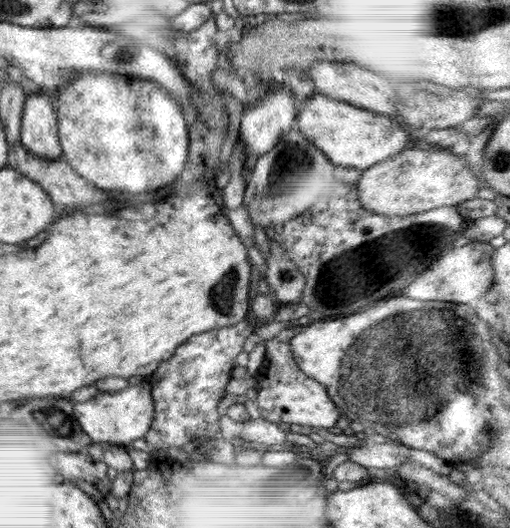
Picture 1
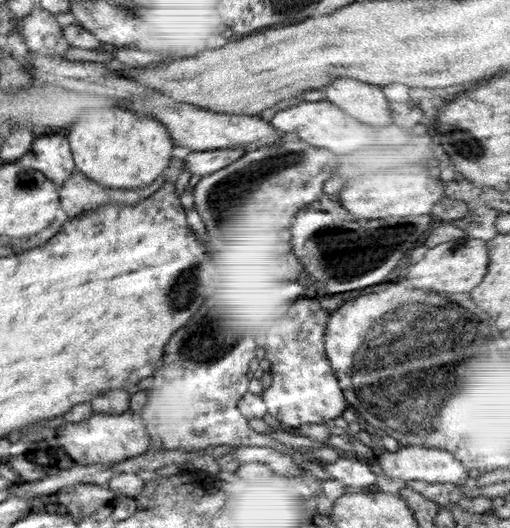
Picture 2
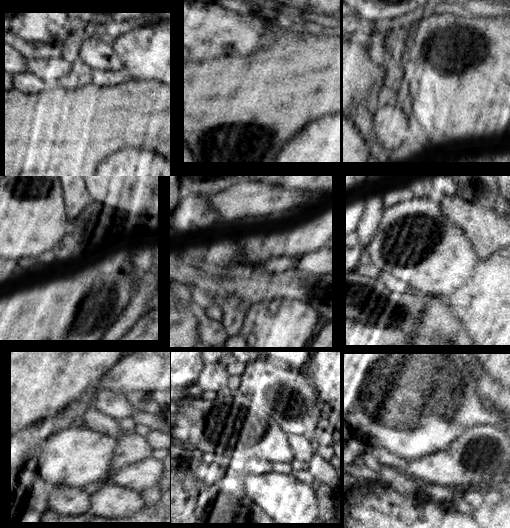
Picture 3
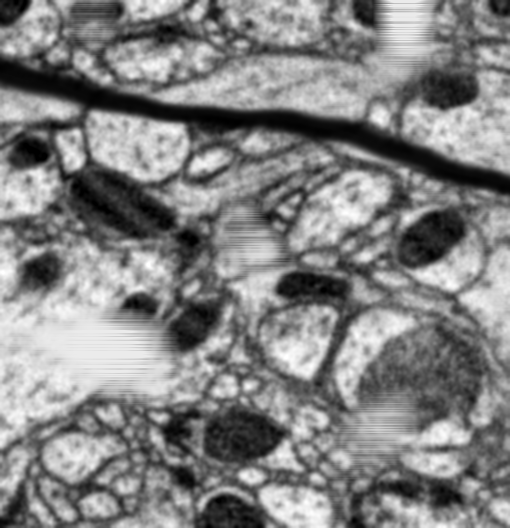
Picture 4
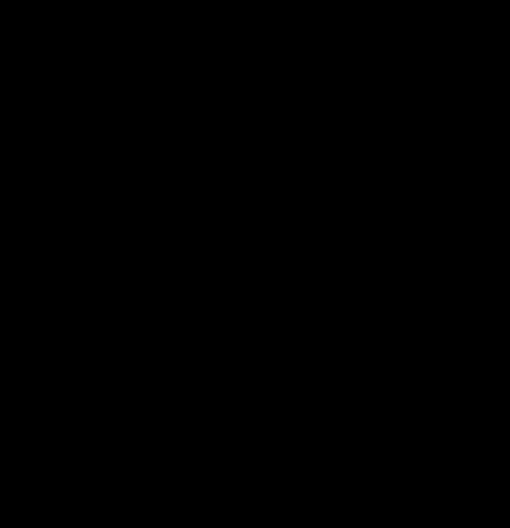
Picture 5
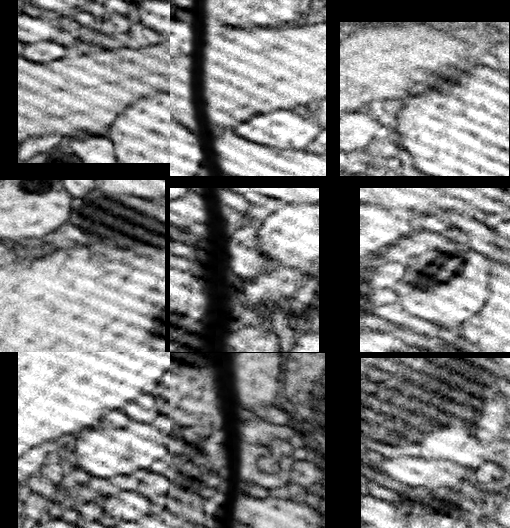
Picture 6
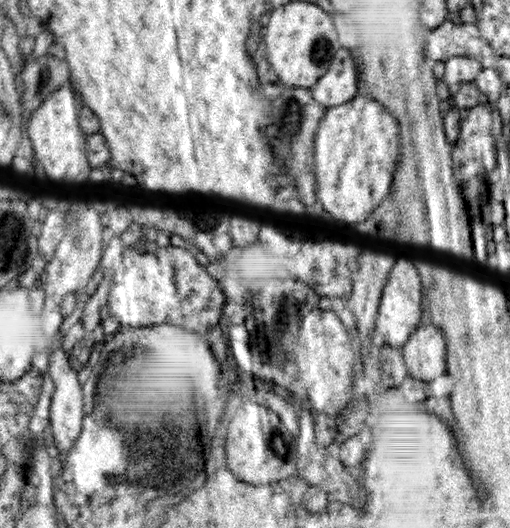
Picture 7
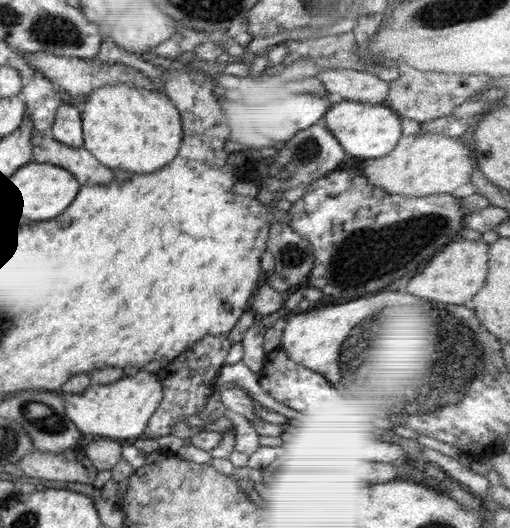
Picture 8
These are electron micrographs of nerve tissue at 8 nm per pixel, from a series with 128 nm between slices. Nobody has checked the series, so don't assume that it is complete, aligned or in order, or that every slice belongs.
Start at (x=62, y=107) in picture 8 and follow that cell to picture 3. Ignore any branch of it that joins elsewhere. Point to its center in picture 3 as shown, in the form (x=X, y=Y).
(x=75, y=191)

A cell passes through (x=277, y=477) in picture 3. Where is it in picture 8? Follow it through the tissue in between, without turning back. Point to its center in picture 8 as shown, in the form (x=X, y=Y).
(x=400, y=510)

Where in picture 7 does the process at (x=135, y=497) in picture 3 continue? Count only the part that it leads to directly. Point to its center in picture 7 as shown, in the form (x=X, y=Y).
(x=0, y=139)

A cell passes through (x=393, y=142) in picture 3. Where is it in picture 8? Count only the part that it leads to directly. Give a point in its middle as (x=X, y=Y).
(x=361, y=87)

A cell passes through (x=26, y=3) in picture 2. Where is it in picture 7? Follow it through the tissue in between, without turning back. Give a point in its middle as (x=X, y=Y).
(x=452, y=39)

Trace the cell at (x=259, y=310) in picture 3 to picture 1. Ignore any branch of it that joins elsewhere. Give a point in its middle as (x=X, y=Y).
(x=286, y=395)

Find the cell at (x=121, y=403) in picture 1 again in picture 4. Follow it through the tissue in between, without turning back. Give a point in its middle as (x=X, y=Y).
(x=73, y=456)

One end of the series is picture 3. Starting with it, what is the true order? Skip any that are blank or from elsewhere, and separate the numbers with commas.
3, 4, 6, 7, 2, 1, 8

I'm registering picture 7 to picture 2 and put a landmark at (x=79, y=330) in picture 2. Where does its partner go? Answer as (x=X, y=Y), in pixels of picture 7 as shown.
(x=179, y=121)

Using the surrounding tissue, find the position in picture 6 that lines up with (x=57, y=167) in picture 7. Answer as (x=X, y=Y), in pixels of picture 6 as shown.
(x=150, y=443)

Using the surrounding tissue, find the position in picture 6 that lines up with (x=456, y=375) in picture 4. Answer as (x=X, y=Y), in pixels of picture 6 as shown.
(x=456, y=393)

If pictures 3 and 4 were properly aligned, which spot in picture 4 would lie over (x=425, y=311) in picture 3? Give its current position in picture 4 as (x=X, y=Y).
(x=432, y=314)

